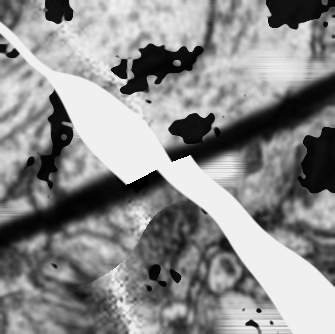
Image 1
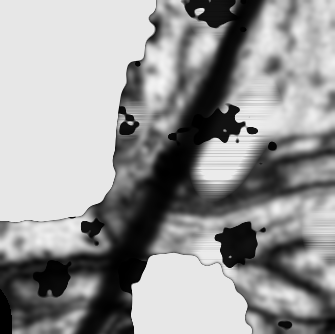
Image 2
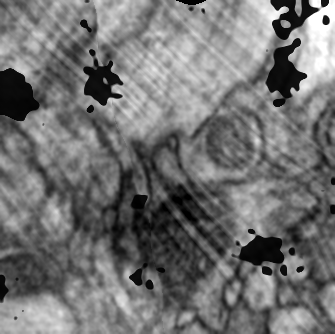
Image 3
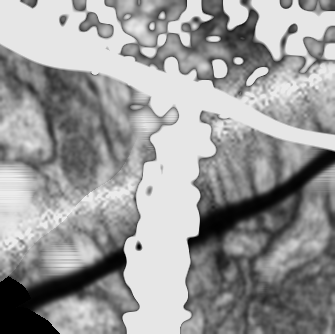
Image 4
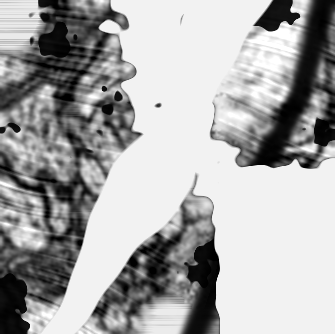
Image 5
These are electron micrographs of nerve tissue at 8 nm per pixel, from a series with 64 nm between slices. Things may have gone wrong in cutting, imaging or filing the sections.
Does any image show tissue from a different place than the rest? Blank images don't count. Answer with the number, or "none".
2

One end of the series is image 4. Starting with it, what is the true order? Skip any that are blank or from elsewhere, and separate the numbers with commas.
4, 5, 3, 1

